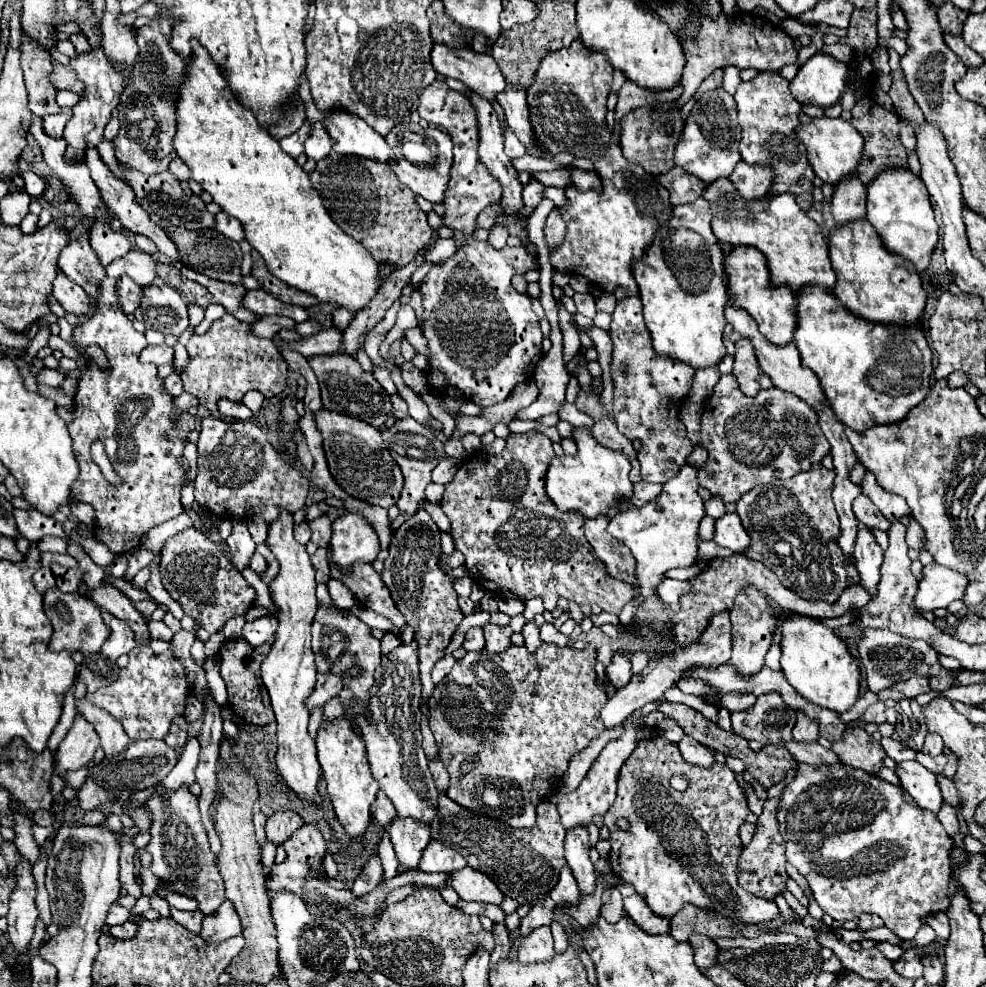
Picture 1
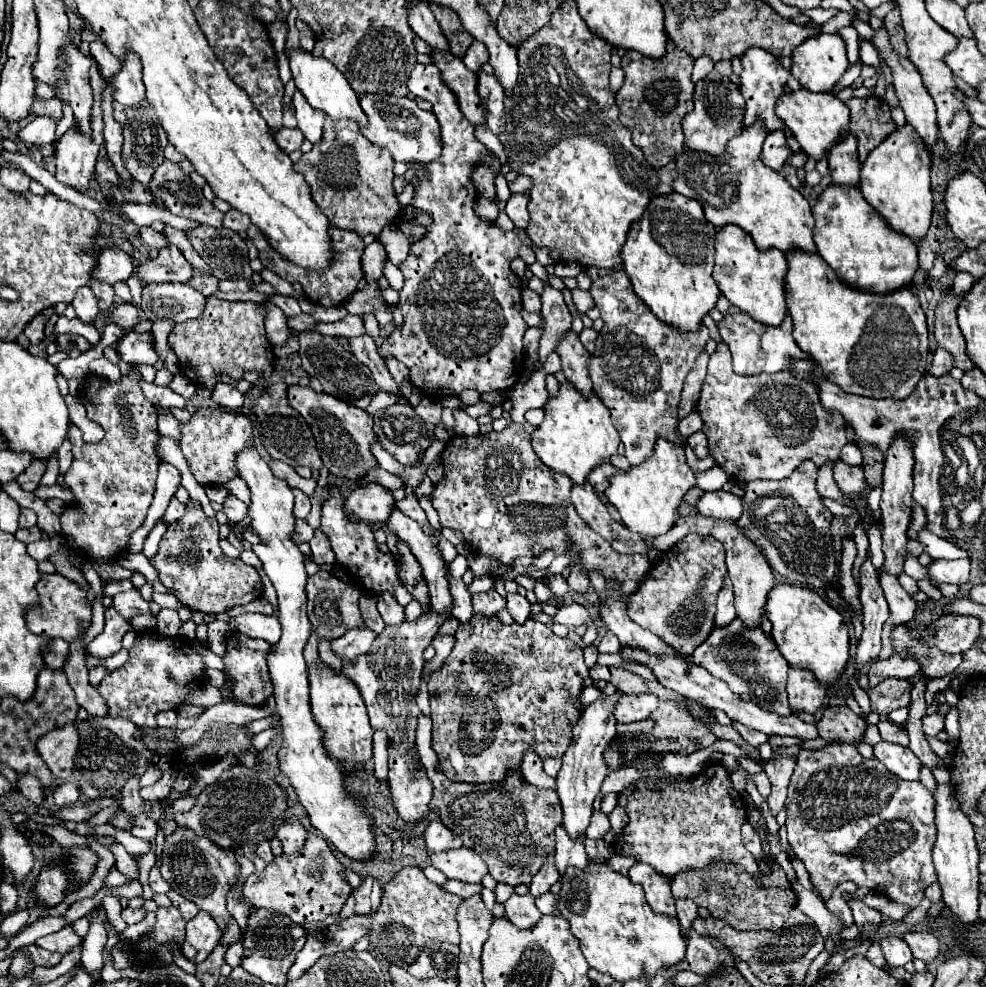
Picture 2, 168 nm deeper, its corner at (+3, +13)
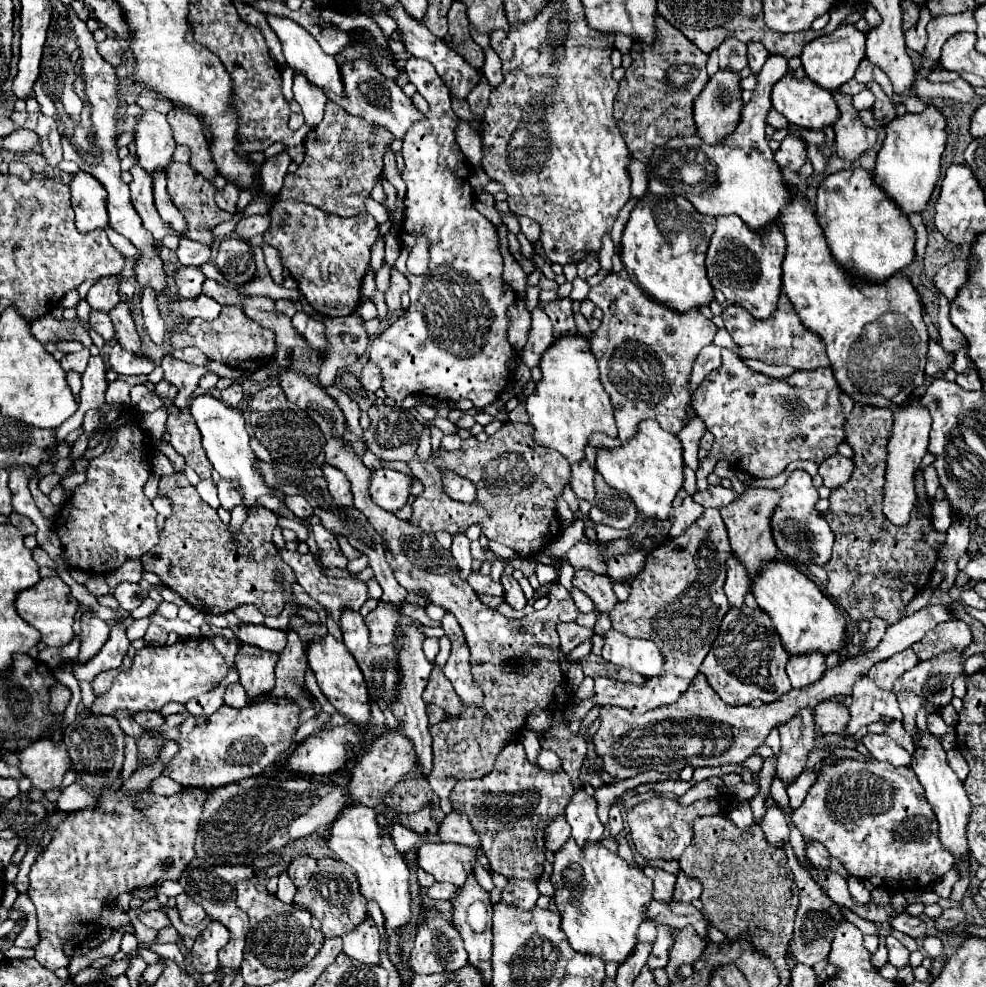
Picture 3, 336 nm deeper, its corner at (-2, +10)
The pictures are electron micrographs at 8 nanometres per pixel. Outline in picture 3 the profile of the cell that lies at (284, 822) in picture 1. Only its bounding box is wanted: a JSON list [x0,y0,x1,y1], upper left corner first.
[287,853,315,885]

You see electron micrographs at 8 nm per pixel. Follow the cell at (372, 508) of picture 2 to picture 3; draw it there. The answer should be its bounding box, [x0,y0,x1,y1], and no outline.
[369,469,411,513]

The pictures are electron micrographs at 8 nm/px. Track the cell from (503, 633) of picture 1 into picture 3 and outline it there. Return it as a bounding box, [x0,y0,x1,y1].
[467,573,503,597]

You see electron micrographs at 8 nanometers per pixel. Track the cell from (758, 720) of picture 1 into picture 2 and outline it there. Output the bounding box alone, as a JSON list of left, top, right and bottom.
[692,618,790,716]

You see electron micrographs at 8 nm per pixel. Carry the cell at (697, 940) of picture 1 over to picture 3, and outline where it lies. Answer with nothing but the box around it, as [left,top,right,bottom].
[673,873,701,903]

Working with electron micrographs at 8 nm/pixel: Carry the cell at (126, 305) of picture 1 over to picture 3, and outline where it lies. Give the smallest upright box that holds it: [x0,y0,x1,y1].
[175,265,203,299]

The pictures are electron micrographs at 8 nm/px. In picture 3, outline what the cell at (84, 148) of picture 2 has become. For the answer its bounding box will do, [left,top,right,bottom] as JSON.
[69,171,107,233]

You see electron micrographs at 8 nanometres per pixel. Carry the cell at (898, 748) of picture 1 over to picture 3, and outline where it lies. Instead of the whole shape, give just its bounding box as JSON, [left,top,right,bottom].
[885,721,915,755]

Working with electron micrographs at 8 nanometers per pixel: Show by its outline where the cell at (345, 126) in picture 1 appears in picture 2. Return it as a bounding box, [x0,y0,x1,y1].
[288,48,368,126]

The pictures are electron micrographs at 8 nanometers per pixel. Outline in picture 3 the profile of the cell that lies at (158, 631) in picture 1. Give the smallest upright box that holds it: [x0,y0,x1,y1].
[113,583,149,611]

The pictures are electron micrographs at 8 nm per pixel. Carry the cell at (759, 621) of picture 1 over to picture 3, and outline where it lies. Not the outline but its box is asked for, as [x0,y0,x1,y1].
[721,489,779,585]

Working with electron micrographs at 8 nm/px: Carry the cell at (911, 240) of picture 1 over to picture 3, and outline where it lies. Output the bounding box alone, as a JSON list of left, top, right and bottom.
[873,105,947,215]

